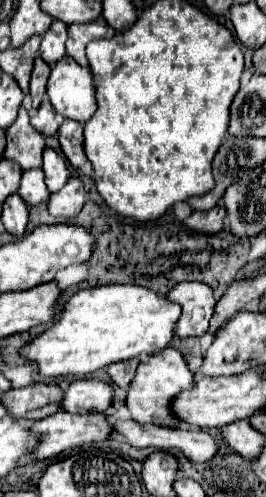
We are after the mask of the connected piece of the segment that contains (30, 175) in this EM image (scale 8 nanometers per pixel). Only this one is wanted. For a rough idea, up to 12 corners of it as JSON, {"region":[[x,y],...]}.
{"region":[[43,170],[23,172],[17,194],[29,206],[45,202]]}

